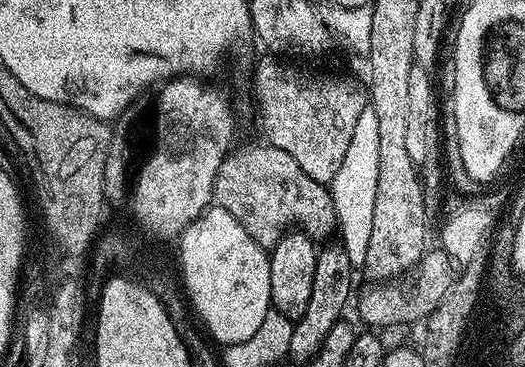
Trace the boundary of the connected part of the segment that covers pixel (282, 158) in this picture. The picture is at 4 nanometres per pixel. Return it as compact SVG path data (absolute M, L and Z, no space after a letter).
M260 145L245 146L242 150L234 149L225 157L223 164L219 164L219 172L215 176L213 202L231 212L231 216L239 220L239 224L248 232L251 240L266 248L272 248L282 236L294 228L314 240L334 233L337 230L337 213L330 187L319 184L319 180L311 180L311 176L307 176L307 172L303 172L303 168L295 164L293 157L283 152L283 148Z

